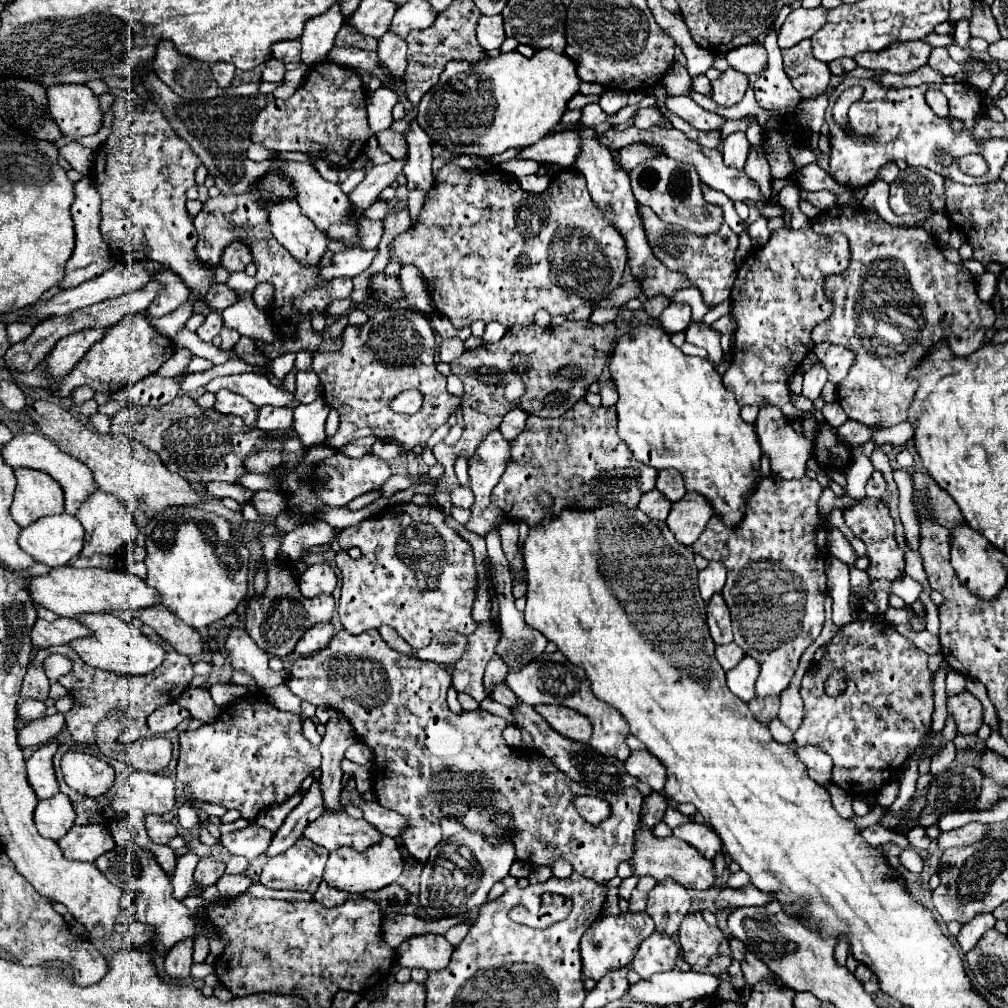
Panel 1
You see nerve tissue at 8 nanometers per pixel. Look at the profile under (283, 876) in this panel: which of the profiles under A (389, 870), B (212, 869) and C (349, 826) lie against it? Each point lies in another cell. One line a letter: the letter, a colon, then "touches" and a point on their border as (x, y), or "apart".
A: touches (325, 866)
B: apart
C: touches (316, 843)

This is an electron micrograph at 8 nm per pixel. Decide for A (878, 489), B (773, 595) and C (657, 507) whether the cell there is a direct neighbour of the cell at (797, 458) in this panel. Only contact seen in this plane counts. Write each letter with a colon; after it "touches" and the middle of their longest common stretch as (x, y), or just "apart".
A: apart
B: touches (787, 478)
C: apart

